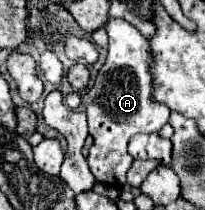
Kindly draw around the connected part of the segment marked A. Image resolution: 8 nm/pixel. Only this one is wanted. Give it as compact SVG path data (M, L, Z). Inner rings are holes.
M109 18L103 26L109 36L109 54L101 70L97 72L93 88L83 96L87 108L89 134L93 136L93 146L89 148L89 170L91 174L109 186L123 186L125 174L133 164L131 154L127 152L127 142L133 134L155 134L167 120L171 110L153 100L153 74L151 66L155 62L149 42L133 28L127 20Z

